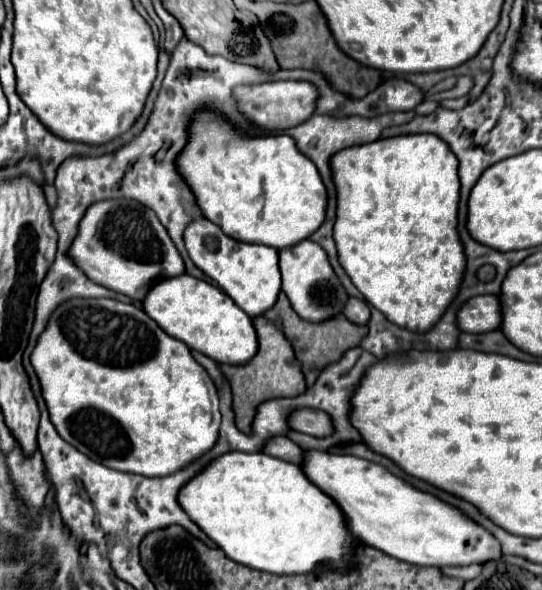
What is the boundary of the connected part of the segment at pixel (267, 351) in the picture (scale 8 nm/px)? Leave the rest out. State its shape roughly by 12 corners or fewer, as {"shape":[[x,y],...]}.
{"shape":[[263,315],[259,349],[245,365],[221,365],[239,431],[259,403],[305,391],[293,347]]}

